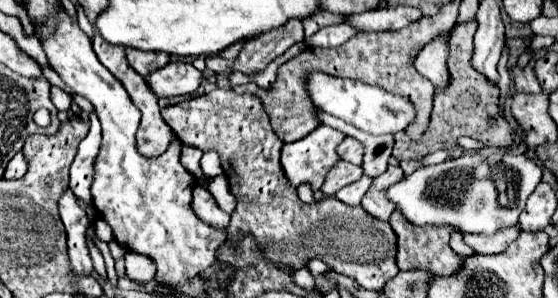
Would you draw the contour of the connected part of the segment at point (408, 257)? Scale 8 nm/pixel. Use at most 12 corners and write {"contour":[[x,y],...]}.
{"contour":[[401,214],[399,270],[451,276],[463,260],[449,246],[449,226],[415,226]]}

